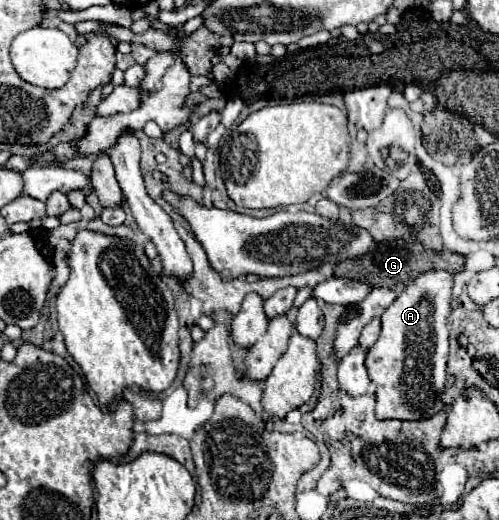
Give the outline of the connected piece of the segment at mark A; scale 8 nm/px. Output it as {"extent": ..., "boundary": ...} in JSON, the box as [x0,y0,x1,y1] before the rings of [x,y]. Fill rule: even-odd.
{"extent":[365,270,451,420],"boundary":[[[445,270],[421,274],[381,314],[381,336],[365,356],[365,368],[377,386],[377,420],[425,420],[445,408],[441,392],[447,384],[449,330],[445,322],[451,310],[451,278]]]}

